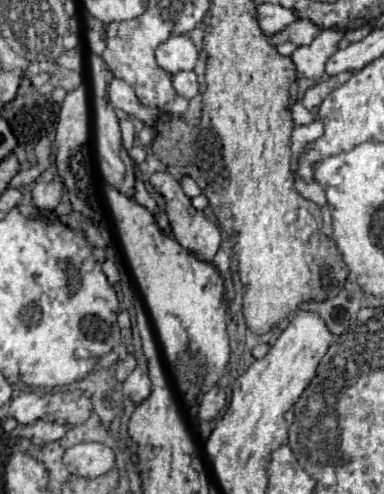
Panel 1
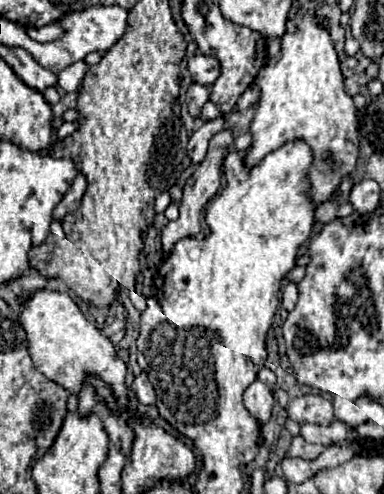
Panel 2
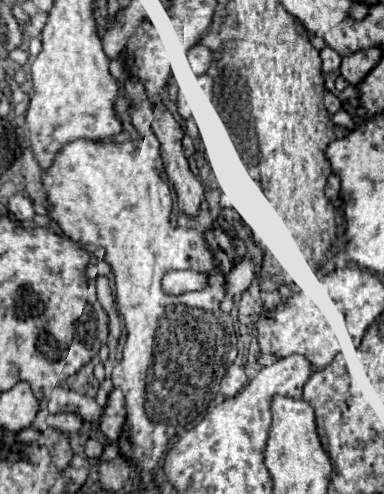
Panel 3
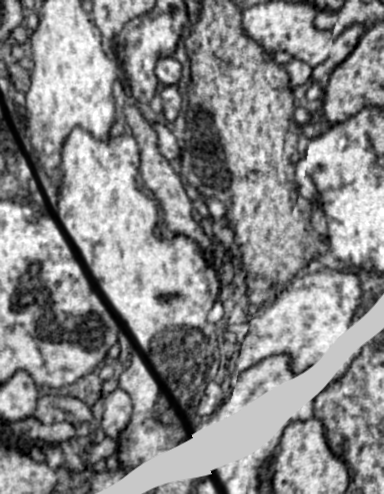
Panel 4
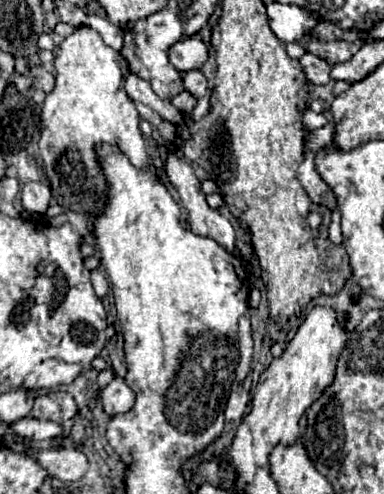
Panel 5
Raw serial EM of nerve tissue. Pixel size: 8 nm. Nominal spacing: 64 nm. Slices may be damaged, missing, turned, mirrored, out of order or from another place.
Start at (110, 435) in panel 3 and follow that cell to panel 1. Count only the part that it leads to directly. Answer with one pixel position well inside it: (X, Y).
(137, 388)

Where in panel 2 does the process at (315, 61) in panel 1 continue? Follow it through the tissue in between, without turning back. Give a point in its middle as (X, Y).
(69, 79)

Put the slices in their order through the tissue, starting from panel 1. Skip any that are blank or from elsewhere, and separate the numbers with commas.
1, 5, 2, 4, 3

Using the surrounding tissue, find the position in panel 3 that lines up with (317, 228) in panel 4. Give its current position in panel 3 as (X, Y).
(338, 229)

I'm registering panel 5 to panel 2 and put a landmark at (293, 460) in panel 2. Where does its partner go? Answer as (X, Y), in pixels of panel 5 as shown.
(73, 458)

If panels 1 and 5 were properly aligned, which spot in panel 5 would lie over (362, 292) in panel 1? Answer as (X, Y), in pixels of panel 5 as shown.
(368, 293)

